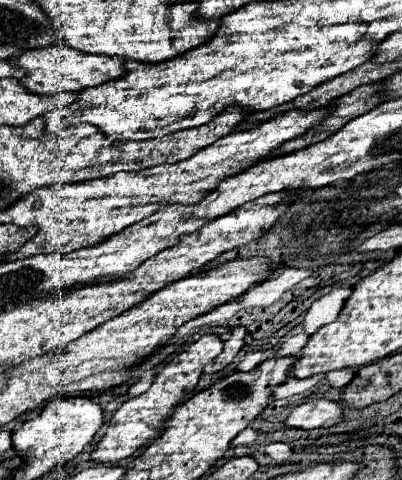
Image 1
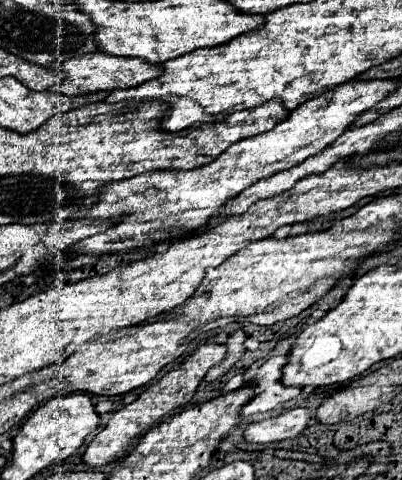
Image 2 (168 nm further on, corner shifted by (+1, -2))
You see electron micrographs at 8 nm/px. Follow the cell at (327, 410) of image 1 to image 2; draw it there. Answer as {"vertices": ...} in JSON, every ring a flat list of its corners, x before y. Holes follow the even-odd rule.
{"vertices":[[305,408,287,410,275,418,251,422,245,428,243,438,249,444,267,444,267,442,277,442,285,438,295,438,307,428,309,420,311,420,311,414]]}

